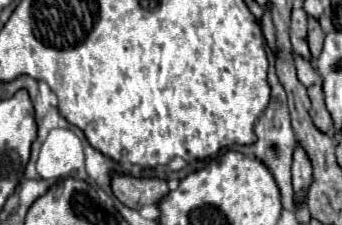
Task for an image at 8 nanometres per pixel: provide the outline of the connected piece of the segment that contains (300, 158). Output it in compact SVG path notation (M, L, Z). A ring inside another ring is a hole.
M297 144L295 146L295 150L293 150L293 188L295 188L295 204L301 204L301 202L297 202L297 186L305 186L305 182L309 182L309 178L311 178L311 160L309 160L309 156L307 156L307 152Z

